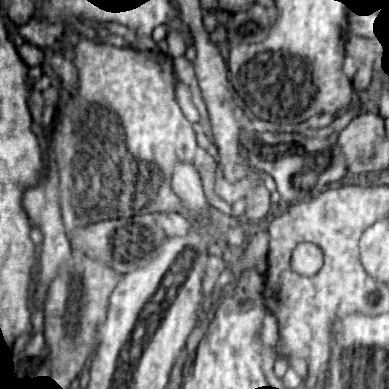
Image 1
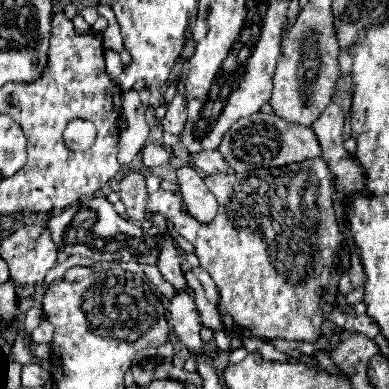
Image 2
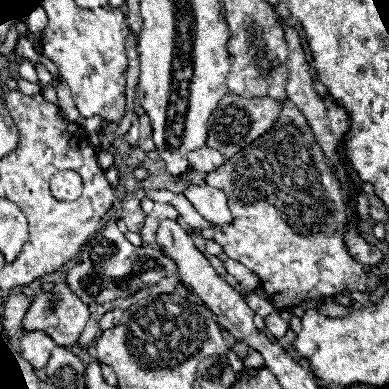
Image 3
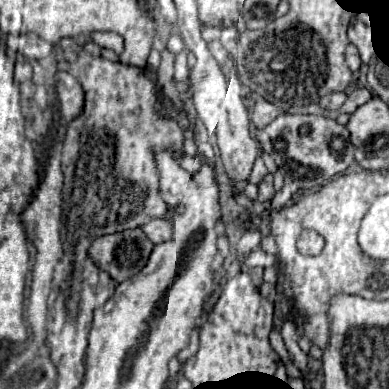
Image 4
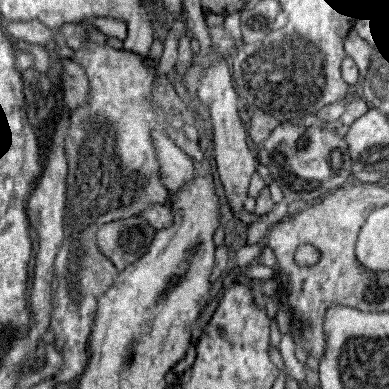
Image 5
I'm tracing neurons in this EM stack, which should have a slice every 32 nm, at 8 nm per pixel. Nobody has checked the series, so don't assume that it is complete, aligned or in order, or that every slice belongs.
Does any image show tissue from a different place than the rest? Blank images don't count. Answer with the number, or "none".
none

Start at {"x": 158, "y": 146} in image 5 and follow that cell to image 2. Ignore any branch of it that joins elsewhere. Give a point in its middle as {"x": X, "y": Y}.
{"x": 202, "y": 204}

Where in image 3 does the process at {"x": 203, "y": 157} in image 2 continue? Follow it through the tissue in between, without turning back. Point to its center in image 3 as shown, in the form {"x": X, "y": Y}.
{"x": 206, "y": 159}

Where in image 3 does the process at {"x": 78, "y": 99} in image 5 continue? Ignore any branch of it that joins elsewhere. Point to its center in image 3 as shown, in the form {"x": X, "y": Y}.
{"x": 364, "y": 253}

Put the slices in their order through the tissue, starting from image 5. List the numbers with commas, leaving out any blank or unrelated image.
5, 4, 3, 1, 2

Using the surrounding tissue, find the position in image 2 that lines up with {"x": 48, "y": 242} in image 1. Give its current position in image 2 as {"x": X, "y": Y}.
{"x": 338, "y": 139}

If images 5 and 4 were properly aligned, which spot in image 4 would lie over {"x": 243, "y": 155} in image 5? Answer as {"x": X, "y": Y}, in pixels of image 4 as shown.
{"x": 246, "y": 142}

